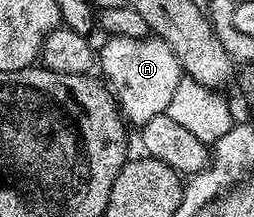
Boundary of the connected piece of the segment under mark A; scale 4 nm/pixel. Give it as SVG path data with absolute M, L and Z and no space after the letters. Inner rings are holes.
M110 36L102 52L97 53L96 64L102 67L101 79L107 80L121 115L135 126L146 124L158 113L165 113L179 83L184 80L182 64L163 40L157 38L128 38Z

